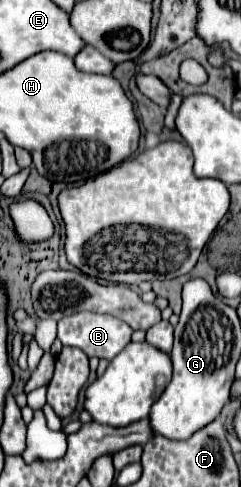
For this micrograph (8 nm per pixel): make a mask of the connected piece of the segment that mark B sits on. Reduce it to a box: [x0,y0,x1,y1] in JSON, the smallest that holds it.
[57,313,131,361]

